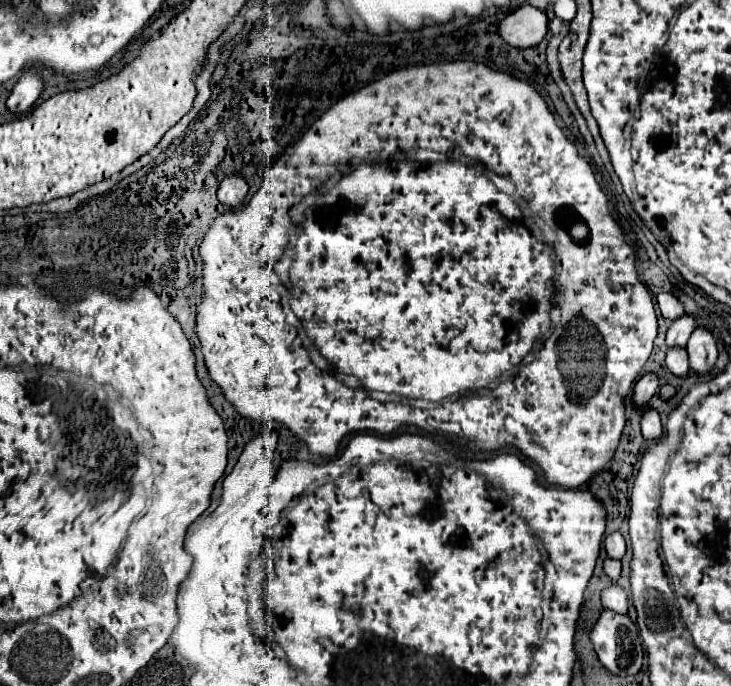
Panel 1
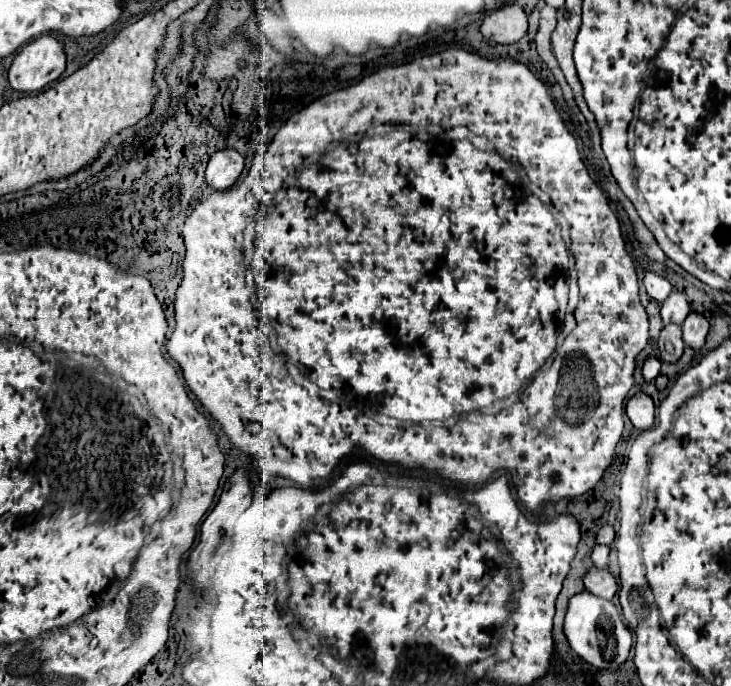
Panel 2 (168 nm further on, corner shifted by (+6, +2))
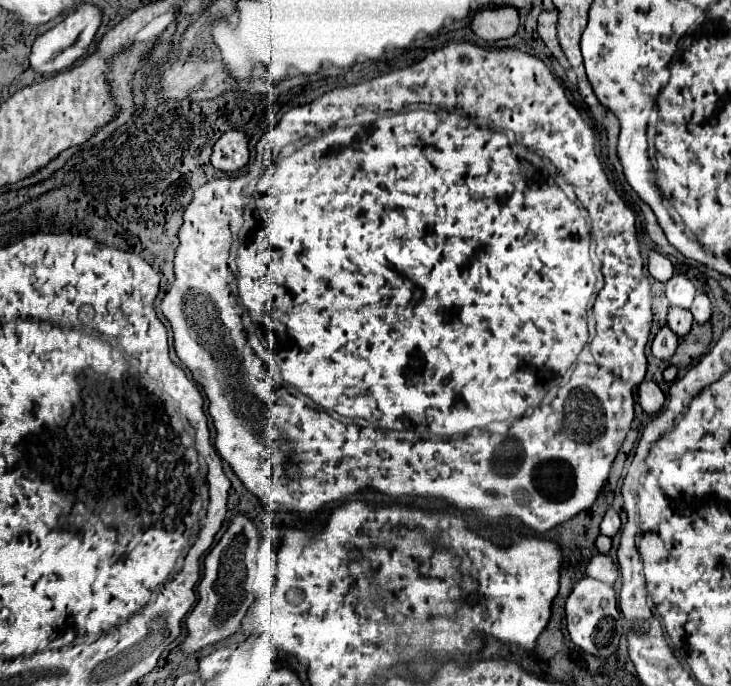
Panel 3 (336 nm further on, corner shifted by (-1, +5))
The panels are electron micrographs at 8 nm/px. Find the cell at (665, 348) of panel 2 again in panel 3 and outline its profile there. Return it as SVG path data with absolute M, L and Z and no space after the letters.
M669 307L669 315L667 315L667 325L677 331L679 337L689 333L689 327L693 323L693 315L689 309L683 307Z

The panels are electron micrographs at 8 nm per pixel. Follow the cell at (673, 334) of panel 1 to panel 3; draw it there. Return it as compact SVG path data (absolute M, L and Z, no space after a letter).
M673 275L665 285L667 285L665 293L667 293L667 299L669 299L671 305L679 305L679 307L685 307L685 309L691 307L697 291L695 291L695 285L687 277Z

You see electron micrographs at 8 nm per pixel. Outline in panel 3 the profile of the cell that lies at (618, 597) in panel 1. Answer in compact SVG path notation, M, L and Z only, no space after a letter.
M595 553L593 559L587 565L587 575L593 577L593 579L603 581L607 585L613 585L619 577L619 569L617 569L617 565L613 563L613 559L609 555Z

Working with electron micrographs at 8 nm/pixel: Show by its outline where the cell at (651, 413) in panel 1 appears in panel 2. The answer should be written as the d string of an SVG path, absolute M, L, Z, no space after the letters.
M638 392L626 404L626 414L634 428L648 430L654 424L654 402L648 394Z

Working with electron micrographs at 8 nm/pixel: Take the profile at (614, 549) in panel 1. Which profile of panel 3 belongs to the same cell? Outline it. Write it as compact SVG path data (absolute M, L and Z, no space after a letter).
M609 507L607 513L605 513L605 517L603 517L603 521L601 521L601 533L613 537L613 535L619 531L619 527L621 527L619 513L617 513L613 507Z

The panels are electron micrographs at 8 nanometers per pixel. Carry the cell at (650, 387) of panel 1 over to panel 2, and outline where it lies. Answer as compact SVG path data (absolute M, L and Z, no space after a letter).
M648 358L642 366L642 376L646 382L656 380L656 376L660 374L660 360L658 358Z

